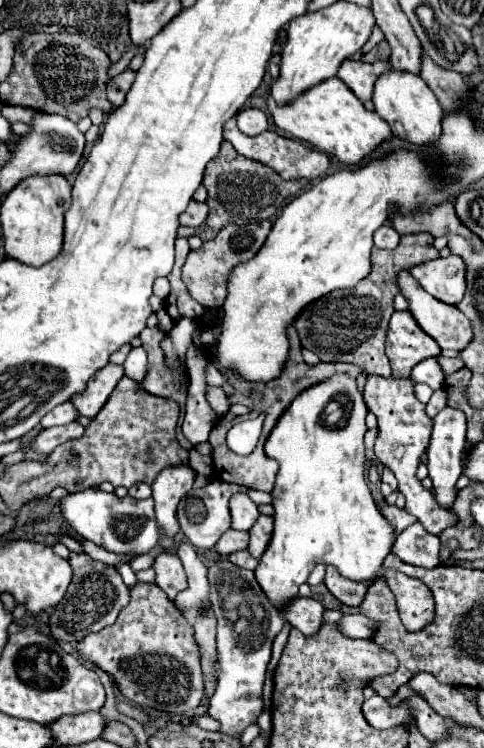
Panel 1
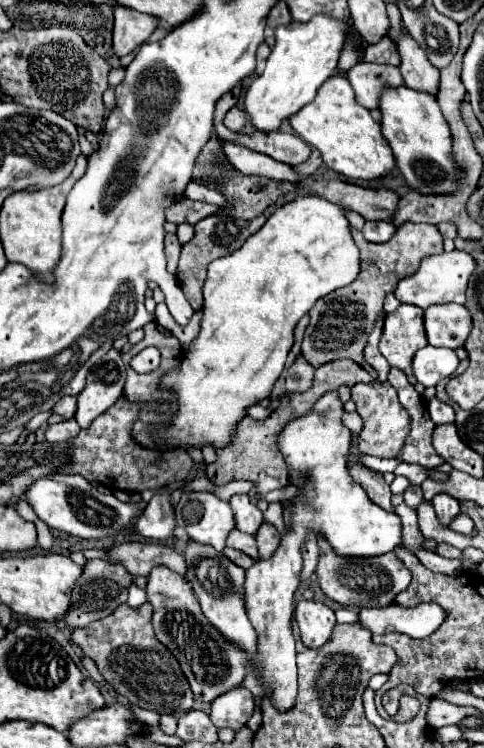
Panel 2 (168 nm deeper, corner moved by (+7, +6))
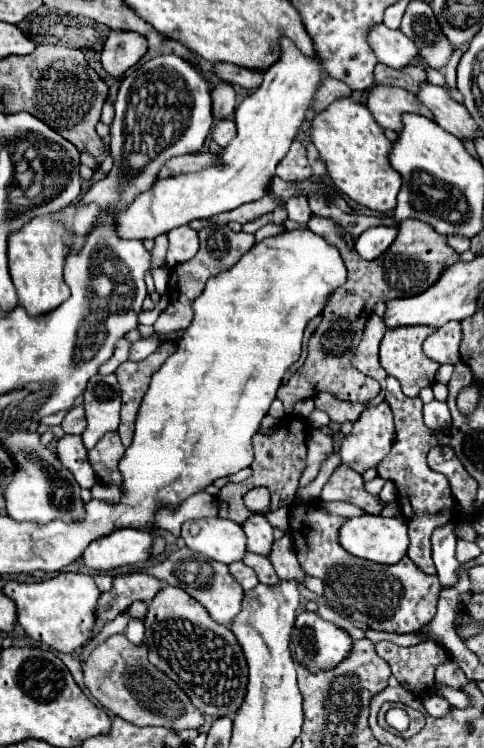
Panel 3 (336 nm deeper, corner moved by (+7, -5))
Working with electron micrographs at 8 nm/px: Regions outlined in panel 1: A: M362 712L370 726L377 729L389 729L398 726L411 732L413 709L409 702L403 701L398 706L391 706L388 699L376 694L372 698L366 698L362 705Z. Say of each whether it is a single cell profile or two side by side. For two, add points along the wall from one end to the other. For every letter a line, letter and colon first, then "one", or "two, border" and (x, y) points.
A: one

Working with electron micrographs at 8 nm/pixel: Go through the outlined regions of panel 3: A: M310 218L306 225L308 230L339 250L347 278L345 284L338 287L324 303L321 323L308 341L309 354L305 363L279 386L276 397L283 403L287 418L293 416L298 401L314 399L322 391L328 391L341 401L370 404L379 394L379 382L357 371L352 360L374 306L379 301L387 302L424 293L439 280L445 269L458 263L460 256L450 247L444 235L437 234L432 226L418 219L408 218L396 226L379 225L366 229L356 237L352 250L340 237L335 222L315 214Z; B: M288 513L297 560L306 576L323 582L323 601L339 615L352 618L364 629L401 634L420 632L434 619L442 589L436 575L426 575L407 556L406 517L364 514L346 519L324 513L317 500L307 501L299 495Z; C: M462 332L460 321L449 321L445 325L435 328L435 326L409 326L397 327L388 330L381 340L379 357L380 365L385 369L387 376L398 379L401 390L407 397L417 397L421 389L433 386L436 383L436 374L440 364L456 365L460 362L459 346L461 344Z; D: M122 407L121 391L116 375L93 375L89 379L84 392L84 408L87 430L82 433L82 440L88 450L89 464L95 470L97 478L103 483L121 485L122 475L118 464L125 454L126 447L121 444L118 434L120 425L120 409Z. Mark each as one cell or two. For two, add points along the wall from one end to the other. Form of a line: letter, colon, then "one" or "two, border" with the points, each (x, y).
A: two, border (397, 225), (396, 237), (376, 258), (366, 260), (353, 250)
B: two, border (346, 519), (340, 527), (338, 539), (351, 554), (382, 564), (393, 564), (406, 556)
C: two, border (437, 330), (422, 343), (421, 348), (427, 356), (439, 364)
D: two, border (117, 432), (106, 433), (88, 450)

